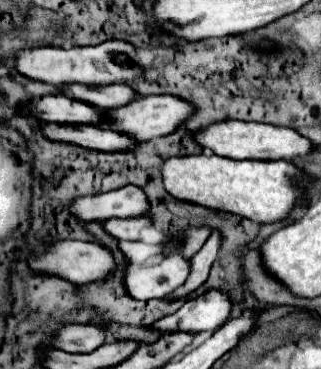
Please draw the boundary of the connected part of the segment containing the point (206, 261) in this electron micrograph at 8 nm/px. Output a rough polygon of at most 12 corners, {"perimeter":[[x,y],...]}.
{"perimeter":[[211,231],[203,249],[191,263],[185,285],[173,291],[183,297],[201,287],[209,275],[211,263],[221,247],[221,231]]}

